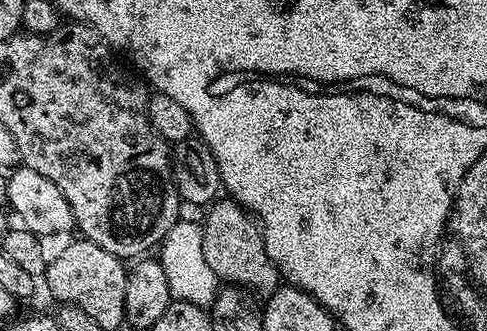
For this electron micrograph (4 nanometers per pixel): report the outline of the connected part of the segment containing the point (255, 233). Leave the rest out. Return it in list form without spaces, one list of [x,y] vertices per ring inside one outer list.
[[[230,197],[220,198],[206,208],[207,220],[202,220],[206,264],[213,269],[219,281],[244,287],[260,300],[279,290],[281,276],[275,263],[267,256],[263,229],[240,203]]]

